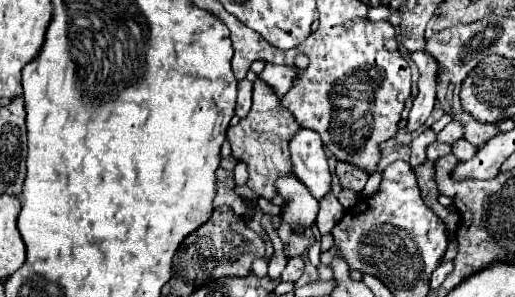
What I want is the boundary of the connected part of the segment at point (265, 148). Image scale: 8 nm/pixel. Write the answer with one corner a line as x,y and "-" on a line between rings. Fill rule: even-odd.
261,79
253,83
253,107
245,119
241,119
235,127
229,127
227,139
233,149
233,157
245,161
249,167
249,189
257,193
257,197
273,199
277,195
275,181
279,177
293,175
293,163
289,161
289,141
293,133
297,133
299,125
293,117
279,107
279,97
265,85

